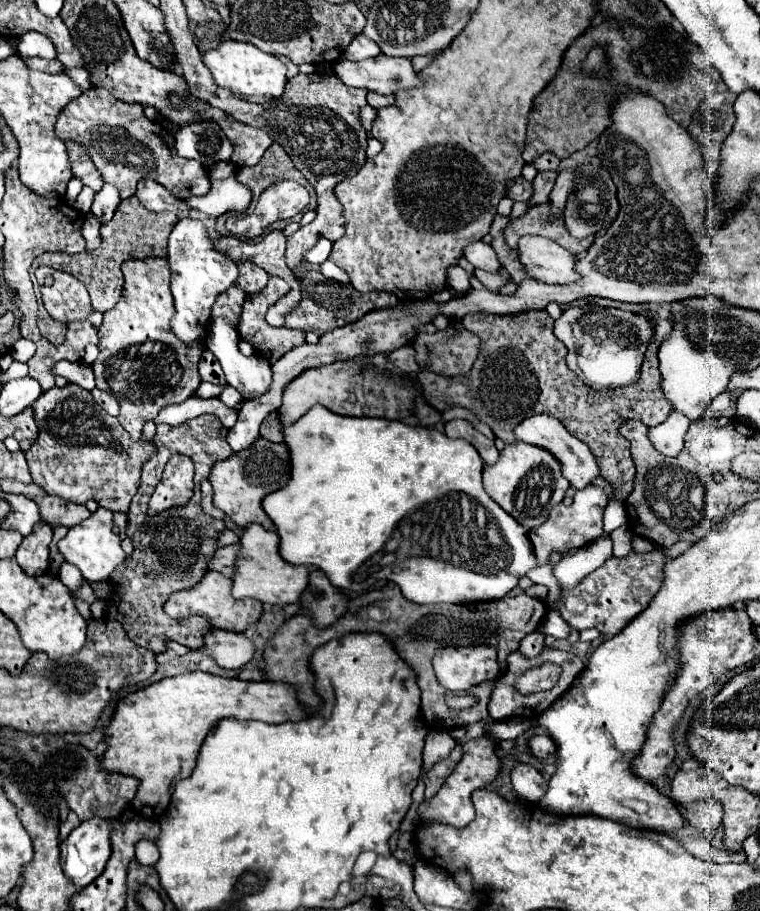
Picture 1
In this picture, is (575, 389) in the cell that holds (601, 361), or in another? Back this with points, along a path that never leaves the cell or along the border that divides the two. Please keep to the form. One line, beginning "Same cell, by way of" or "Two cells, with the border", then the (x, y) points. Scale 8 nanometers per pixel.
Two cells, with the border (564, 344), (567, 349), (566, 365), (568, 369), (576, 373), (591, 390), (615, 389), (627, 387), (635, 383)

